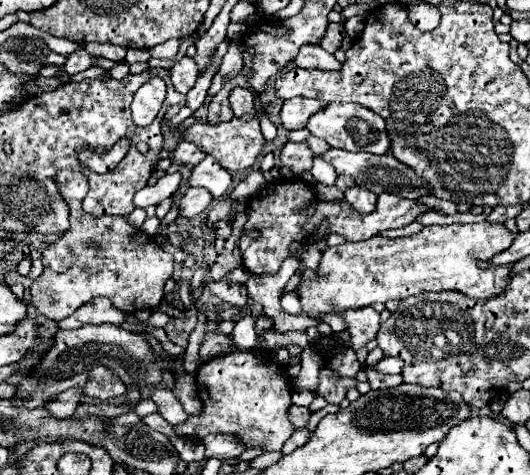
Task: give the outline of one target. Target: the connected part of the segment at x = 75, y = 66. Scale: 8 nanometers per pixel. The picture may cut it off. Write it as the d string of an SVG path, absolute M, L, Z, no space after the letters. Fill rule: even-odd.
M78 47L72 55L66 57L66 63L64 63L64 71L68 75L80 73L80 71L84 71L88 67L92 67L92 55L88 55L88 51L84 47Z

